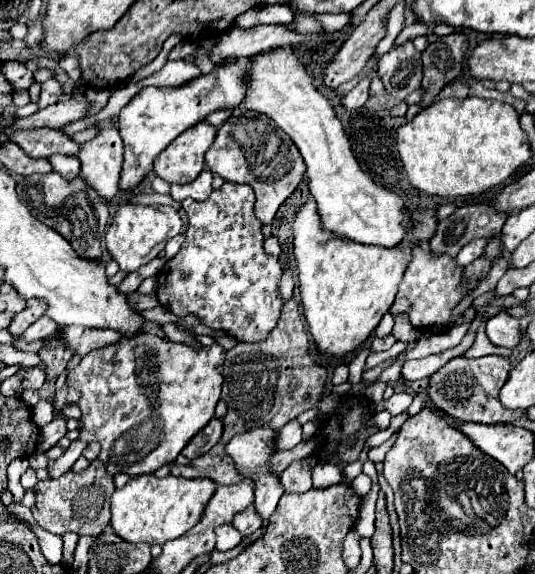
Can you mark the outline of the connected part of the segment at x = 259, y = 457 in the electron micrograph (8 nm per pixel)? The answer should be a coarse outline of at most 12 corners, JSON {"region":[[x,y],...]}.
{"region":[[251,429],[225,451],[253,481],[255,507],[269,524],[283,489],[269,466],[279,433]]}

